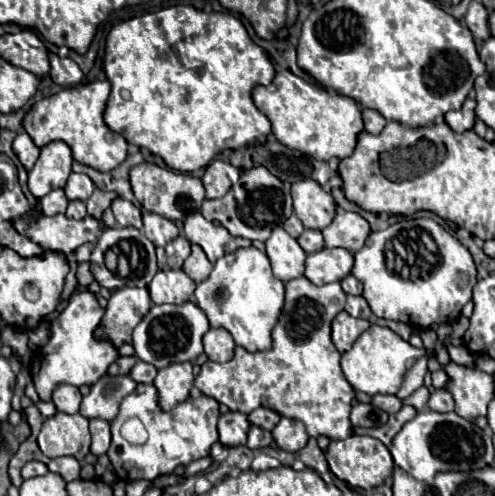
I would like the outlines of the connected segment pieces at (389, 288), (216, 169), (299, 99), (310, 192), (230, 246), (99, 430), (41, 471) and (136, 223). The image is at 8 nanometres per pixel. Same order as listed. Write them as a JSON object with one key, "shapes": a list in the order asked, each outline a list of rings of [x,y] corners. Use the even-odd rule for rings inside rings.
{"shapes":[[[[430,217],[404,219],[384,231],[370,233],[366,245],[354,255],[352,275],[364,285],[362,295],[376,317],[388,321],[402,321],[422,329],[456,321],[460,317],[462,307],[472,299],[472,289],[478,281],[476,265],[472,261],[470,251]]],[[[212,161],[208,167],[206,167],[206,173],[202,177],[204,181],[204,187],[206,187],[206,197],[208,199],[218,199],[218,197],[224,197],[228,193],[228,189],[232,187],[232,181],[226,173],[230,165],[226,161]]],[[[280,69],[270,87],[256,87],[252,97],[258,109],[270,119],[276,139],[290,149],[312,155],[314,159],[328,161],[332,157],[348,157],[356,147],[358,133],[364,131],[362,111],[354,99],[312,85],[288,69]]],[[[304,179],[292,185],[292,199],[294,199],[294,211],[298,219],[308,229],[322,231],[328,227],[336,215],[336,201],[332,193],[324,191],[316,181]]],[[[192,213],[184,221],[184,233],[196,241],[210,261],[218,261],[226,253],[234,253],[240,247],[250,247],[252,241],[244,237],[232,237],[222,225],[206,221],[200,213]]],[[[90,419],[90,433],[92,433],[92,447],[94,455],[102,455],[110,447],[110,423],[106,419]]],[[[30,461],[22,467],[22,477],[24,479],[32,479],[32,477],[40,477],[40,475],[46,475],[48,473],[48,467],[40,461]]],[[[116,197],[112,201],[112,211],[114,211],[114,217],[116,217],[120,227],[142,229],[142,213],[134,203],[130,203],[130,201],[122,199],[122,197]]]]}

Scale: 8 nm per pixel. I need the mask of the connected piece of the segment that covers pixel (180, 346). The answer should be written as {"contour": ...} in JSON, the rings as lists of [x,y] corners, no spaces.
{"contour":[[[194,303],[182,305],[152,305],[144,319],[134,329],[132,345],[136,349],[138,359],[152,363],[154,367],[162,369],[170,363],[194,361],[202,351],[202,335],[210,329],[206,315]]]}

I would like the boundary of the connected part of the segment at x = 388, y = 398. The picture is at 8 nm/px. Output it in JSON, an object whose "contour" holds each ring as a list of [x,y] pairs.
{"contour":[[[374,395],[372,403],[380,409],[384,409],[386,413],[398,413],[402,409],[402,399],[398,399],[396,395]]]}

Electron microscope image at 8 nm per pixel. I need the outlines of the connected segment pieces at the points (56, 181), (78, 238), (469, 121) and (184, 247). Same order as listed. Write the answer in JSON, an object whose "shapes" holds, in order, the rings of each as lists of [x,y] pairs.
{"shapes":[[[[52,141],[42,147],[34,169],[28,171],[28,187],[34,197],[44,197],[52,189],[64,187],[72,173],[72,149],[64,141]]],[[[32,209],[18,219],[12,219],[10,223],[18,233],[28,237],[42,249],[58,251],[64,255],[74,253],[80,245],[88,241],[96,241],[102,233],[102,225],[94,217],[74,221],[66,215],[48,217],[40,209]]],[[[468,97],[468,99],[464,101],[462,109],[446,113],[446,123],[448,123],[456,133],[464,133],[464,131],[472,129],[472,127],[474,127],[474,121],[476,121],[474,107],[476,107],[476,99],[474,99],[474,97]]],[[[184,235],[170,241],[166,247],[156,247],[158,269],[182,269],[182,263],[190,255],[190,245]]]]}

